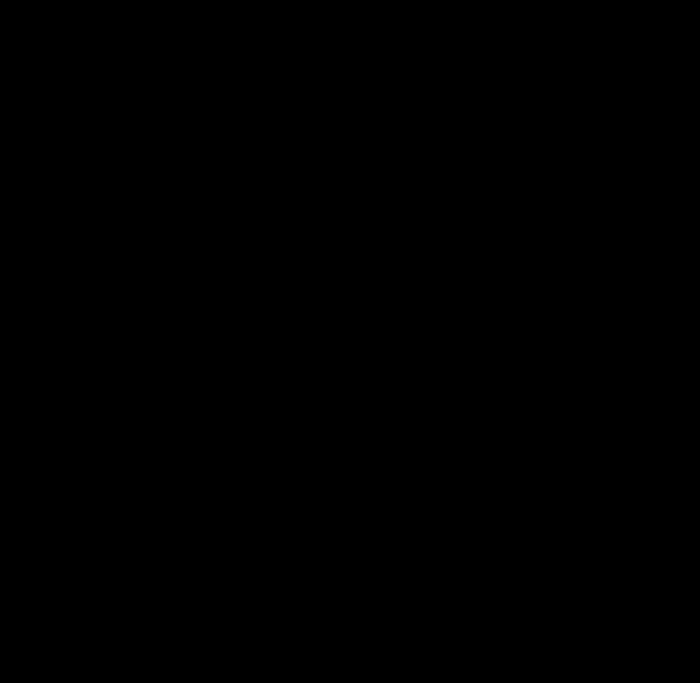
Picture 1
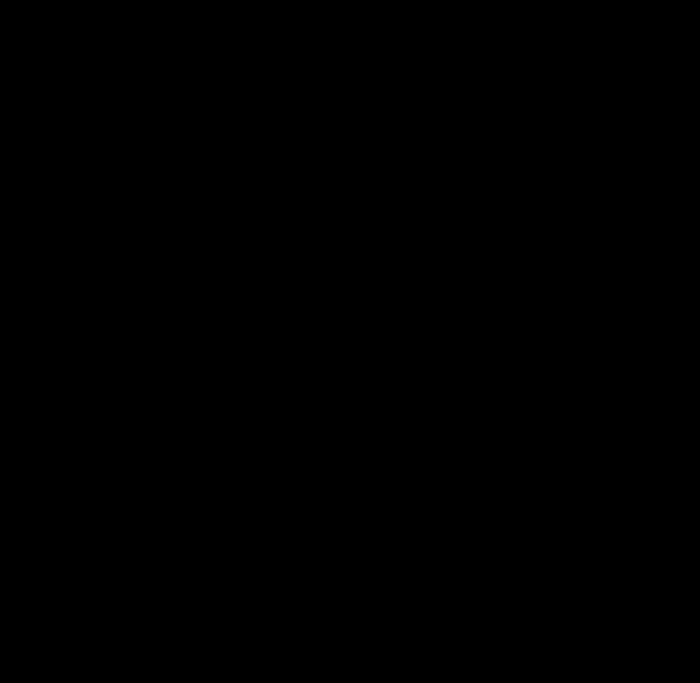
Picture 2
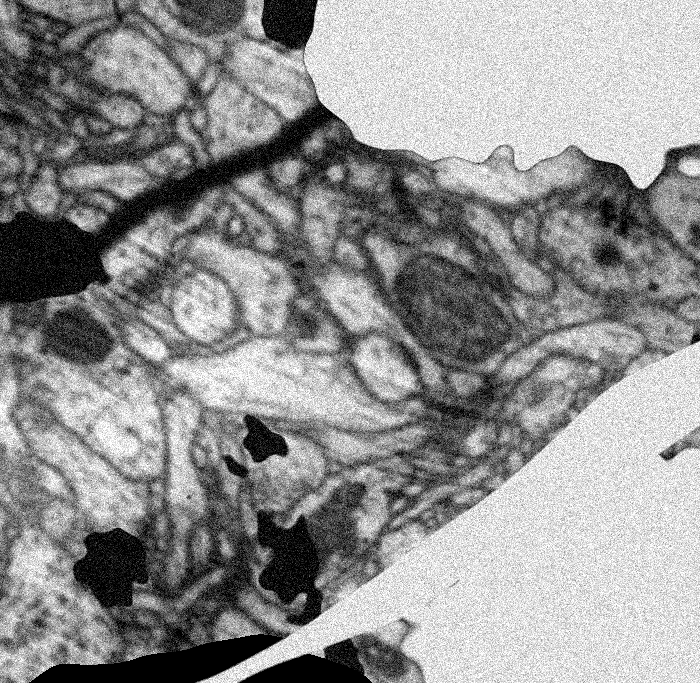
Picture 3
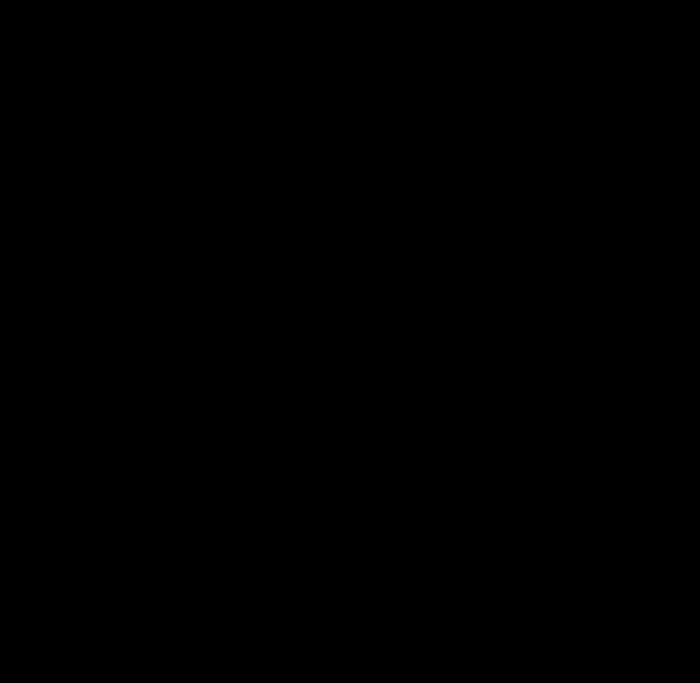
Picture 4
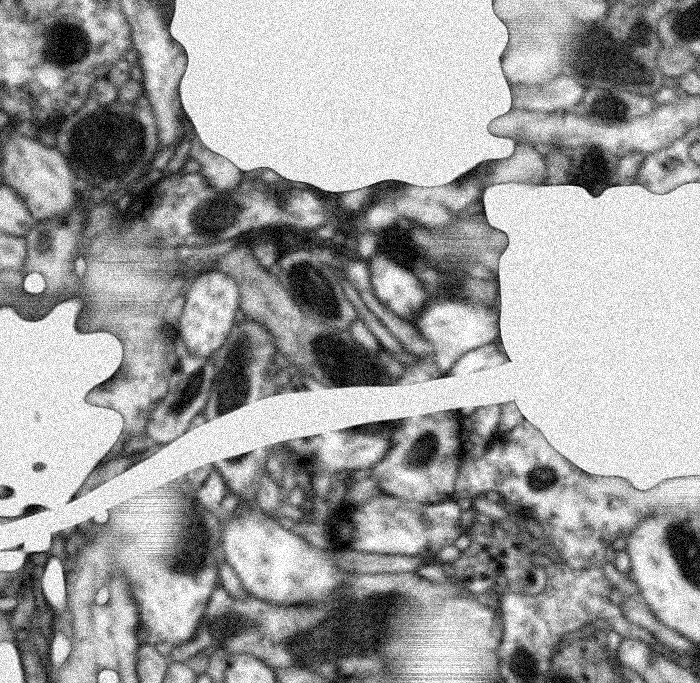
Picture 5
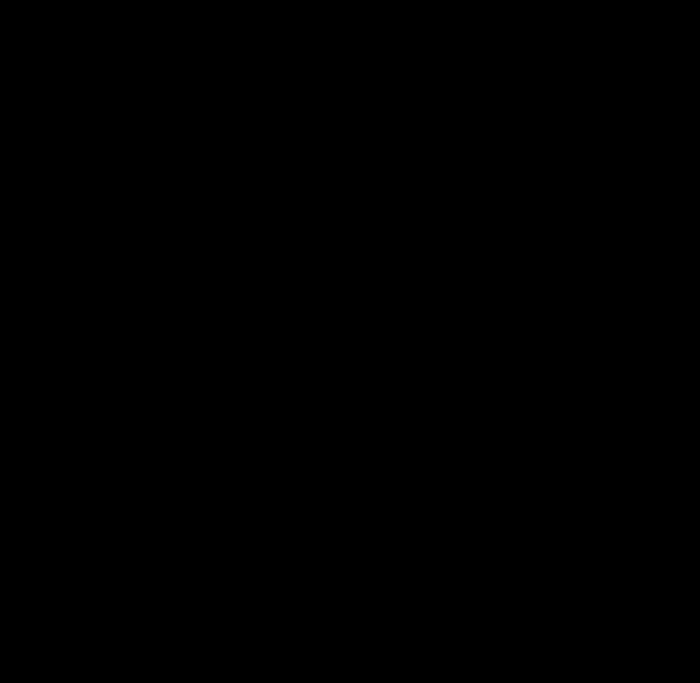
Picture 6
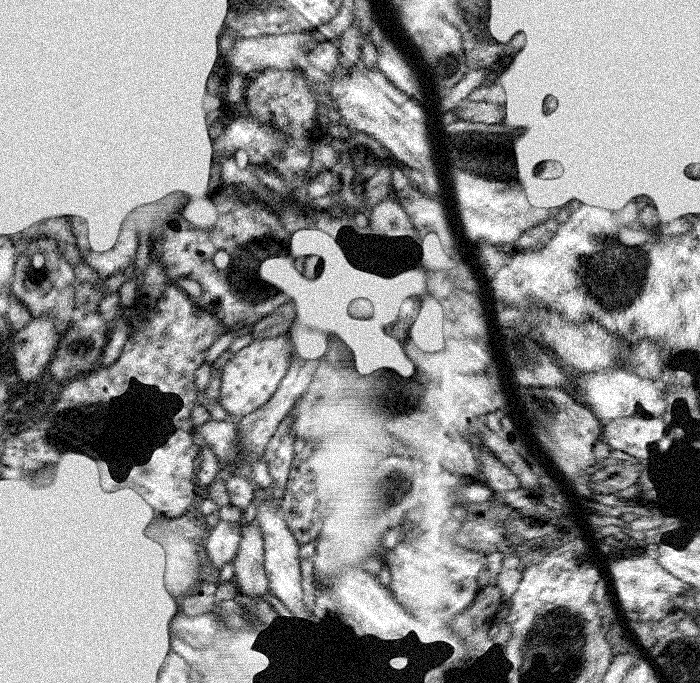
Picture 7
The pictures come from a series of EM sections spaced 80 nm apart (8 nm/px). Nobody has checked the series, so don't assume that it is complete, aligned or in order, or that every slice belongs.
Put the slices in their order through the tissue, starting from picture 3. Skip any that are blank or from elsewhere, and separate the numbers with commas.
3, 7, 5

